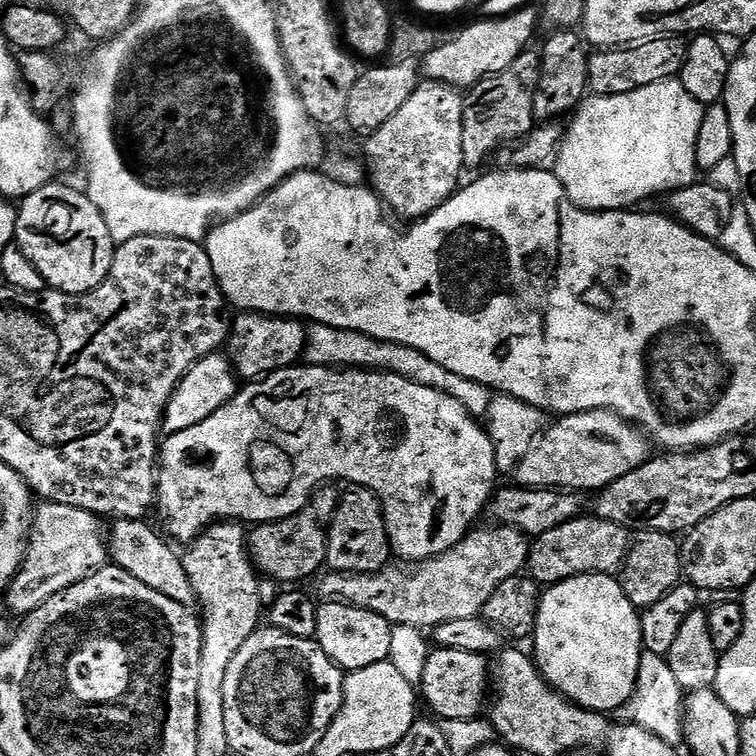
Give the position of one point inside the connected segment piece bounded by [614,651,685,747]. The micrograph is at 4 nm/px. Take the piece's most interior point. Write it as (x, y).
(657, 702)

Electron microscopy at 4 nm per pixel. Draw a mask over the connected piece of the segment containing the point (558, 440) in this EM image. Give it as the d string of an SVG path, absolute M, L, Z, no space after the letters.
M599 408L598 410L590 410L589 412L579 412L578 414L570 414L569 416L561 416L555 421L557 424L549 423L542 433L530 446L530 450L522 459L517 462L514 469L515 483L521 488L566 488L574 492L583 492L585 494L595 493L597 490L610 486L610 482L618 482L618 478L622 478L622 474L630 474L630 470L634 470L638 466L642 466L650 459L650 451L648 452L648 444L650 440L647 435L637 425L627 421L624 417L619 416L617 412L610 411L609 408Z

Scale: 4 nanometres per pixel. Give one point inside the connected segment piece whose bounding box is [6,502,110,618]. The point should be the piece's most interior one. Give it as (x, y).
(66, 544)

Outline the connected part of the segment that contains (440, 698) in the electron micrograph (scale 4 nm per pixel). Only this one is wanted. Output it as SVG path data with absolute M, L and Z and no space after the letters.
M433 647L426 658L426 670L422 670L422 678L418 685L419 695L428 703L435 717L446 720L475 720L485 711L486 701L490 696L490 660L487 655L470 654L470 650L450 650Z

